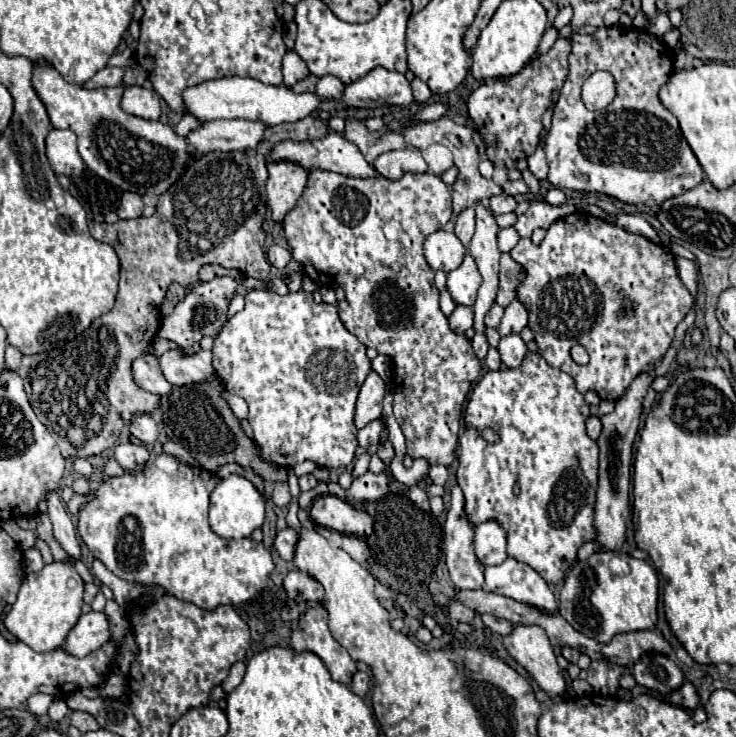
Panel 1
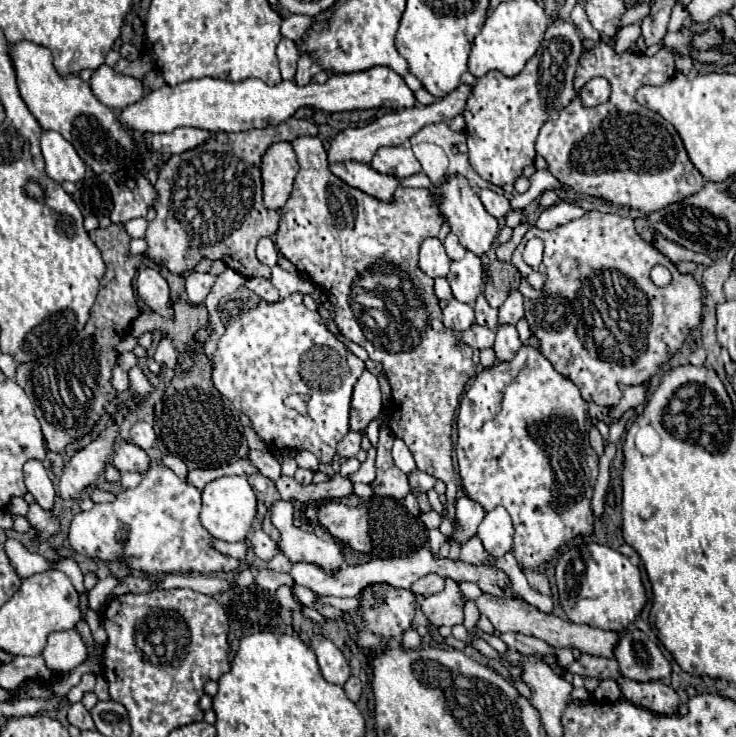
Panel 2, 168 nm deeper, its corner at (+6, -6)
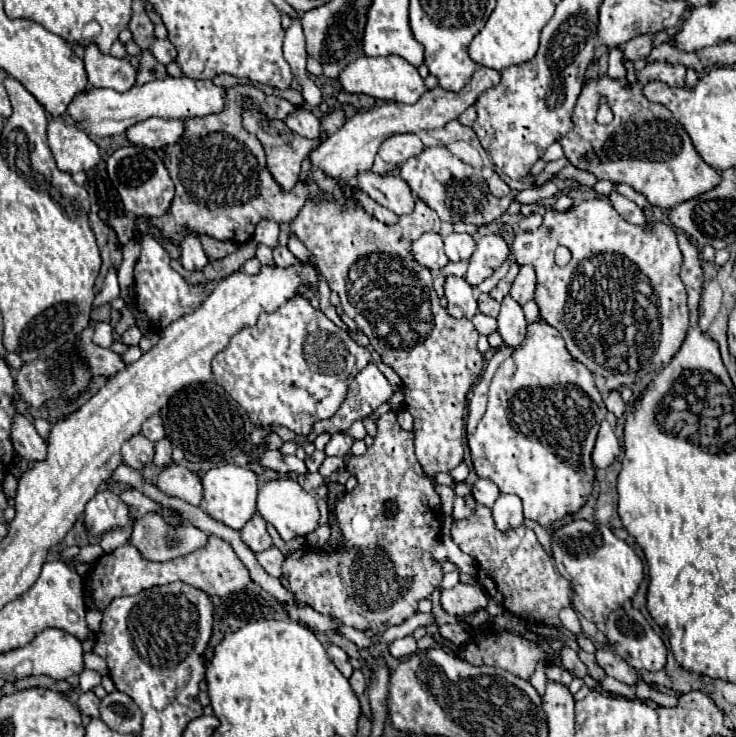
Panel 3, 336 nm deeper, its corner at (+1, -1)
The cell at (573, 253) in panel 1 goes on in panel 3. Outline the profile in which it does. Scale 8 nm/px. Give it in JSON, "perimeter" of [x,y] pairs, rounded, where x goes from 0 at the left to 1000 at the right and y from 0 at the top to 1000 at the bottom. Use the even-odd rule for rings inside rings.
{"perimeter":[[[827,270],[789,273],[768,289],[746,284],[732,311],[700,319],[694,346],[705,360],[721,360],[727,365],[727,411],[732,414],[735,433],[762,452],[779,487],[806,506],[817,536],[860,522],[874,503],[898,503],[917,484],[933,457],[933,392],[923,379],[928,343],[920,330],[920,313],[898,300],[860,305],[836,286]],[[760,332],[779,343],[768,362],[757,362],[751,354]]]}

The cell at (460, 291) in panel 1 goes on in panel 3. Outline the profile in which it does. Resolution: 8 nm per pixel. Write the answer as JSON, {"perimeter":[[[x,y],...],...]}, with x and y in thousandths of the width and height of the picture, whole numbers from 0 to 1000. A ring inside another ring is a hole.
{"perimeter":[[[659,319],[648,324],[648,338],[643,341],[637,360],[635,360],[635,373],[632,381],[645,389],[662,376],[670,373],[670,368],[689,351],[692,335],[681,319]]]}

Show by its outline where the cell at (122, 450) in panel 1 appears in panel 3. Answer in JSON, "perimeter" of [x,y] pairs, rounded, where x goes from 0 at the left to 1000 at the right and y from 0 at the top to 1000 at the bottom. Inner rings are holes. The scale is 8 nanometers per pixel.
{"perimeter":[[[181,590],[164,609],[167,615],[167,628],[175,631],[178,636],[194,636],[197,631],[202,631],[208,626],[211,609],[208,601],[202,596],[197,596],[194,590]]]}

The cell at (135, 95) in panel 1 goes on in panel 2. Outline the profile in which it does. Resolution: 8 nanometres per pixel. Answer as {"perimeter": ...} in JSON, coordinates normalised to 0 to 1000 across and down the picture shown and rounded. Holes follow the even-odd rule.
{"perimeter":[[[144,87],[128,95],[122,106],[122,119],[128,130],[149,149],[166,149],[168,144],[182,141],[196,130],[196,117],[190,109],[160,100]]]}

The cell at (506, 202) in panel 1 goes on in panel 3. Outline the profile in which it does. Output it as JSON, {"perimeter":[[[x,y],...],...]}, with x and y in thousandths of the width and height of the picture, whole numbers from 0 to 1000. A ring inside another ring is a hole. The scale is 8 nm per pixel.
{"perimeter":[[[670,235],[664,243],[662,243],[662,251],[664,251],[664,259],[673,265],[673,267],[686,267],[686,265],[692,265],[692,254],[689,254],[689,248],[683,248],[681,243],[678,243],[678,237],[675,235]]]}

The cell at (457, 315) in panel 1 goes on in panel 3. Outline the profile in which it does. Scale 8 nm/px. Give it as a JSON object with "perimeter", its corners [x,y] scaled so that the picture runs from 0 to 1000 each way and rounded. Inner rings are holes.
{"perimeter":[[[607,376],[605,381],[605,403],[610,408],[607,422],[613,430],[626,433],[643,433],[643,427],[648,425],[648,406],[643,400],[643,392],[632,384],[632,379],[626,376]]]}

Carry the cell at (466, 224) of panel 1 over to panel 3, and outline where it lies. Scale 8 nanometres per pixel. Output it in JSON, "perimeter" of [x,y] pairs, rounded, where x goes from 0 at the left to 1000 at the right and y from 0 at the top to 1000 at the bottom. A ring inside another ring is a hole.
{"perimeter":[[[613,316],[605,324],[605,346],[610,354],[629,354],[645,341],[645,327],[637,316]]]}

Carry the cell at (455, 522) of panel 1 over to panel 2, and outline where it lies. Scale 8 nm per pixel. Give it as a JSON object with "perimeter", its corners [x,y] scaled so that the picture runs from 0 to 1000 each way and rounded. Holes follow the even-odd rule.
{"perimeter":[[[636,673],[622,676],[622,681],[620,681],[620,706],[625,711],[625,719],[617,719],[617,733],[628,738],[639,727],[644,727],[649,711],[658,706],[658,700],[660,700],[660,692],[649,681],[639,678]]]}

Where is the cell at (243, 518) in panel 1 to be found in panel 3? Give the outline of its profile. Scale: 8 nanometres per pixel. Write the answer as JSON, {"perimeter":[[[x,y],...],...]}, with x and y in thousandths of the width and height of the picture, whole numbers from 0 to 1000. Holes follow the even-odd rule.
{"perimeter":[[[303,631],[284,636],[276,645],[276,691],[281,699],[287,699],[292,707],[327,720],[333,710],[346,696],[346,682],[352,672],[352,655],[349,645],[341,636],[330,636],[325,631]]]}

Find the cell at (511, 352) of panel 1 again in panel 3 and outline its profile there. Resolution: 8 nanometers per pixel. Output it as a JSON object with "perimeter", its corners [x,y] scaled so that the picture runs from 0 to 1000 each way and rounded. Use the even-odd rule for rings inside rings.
{"perimeter":[[[692,400],[683,406],[681,411],[681,422],[678,422],[678,452],[686,463],[689,471],[705,471],[705,465],[711,465],[713,455],[716,455],[716,438],[711,430],[711,419],[708,414],[702,414]]]}

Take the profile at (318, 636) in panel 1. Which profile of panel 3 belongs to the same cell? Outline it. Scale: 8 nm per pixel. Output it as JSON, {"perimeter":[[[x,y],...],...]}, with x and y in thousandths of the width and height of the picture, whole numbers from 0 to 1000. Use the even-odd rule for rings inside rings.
{"perimeter":[[[444,875],[444,891],[450,894],[450,900],[452,900],[471,921],[477,919],[480,905],[477,905],[477,900],[474,900],[474,889],[471,889],[463,878],[458,878],[458,875]]]}

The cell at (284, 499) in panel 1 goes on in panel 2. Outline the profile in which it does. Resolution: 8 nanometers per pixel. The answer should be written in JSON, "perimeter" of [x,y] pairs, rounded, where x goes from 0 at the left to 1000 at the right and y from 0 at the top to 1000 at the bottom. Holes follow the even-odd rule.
{"perimeter":[[[340,611],[337,621],[342,624],[342,630],[351,635],[352,640],[367,649],[367,651],[375,651],[382,645],[382,630],[370,615],[365,612]]]}

